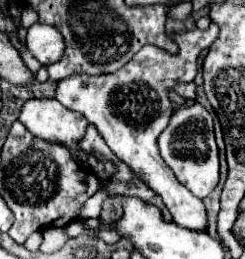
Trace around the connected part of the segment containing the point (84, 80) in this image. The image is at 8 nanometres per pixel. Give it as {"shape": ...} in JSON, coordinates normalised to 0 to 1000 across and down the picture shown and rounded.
{"shape":[[[878,89],[853,112],[796,112],[751,127],[714,127],[710,147],[731,181],[731,212],[698,212],[649,181],[592,174],[535,243],[494,259],[478,282],[445,290],[298,290],[290,305],[257,305],[233,328],[233,390],[273,421],[331,436],[404,521],[429,537],[445,575],[469,591],[486,622],[502,622],[567,691],[624,730],[706,830],[706,853],[763,884],[837,884],[845,822],[820,768],[796,768],[706,676],[665,606],[649,598],[641,529],[682,490],[706,405],[690,382],[690,351],[706,351],[714,320],[780,320],[804,290],[804,228],[829,189],[845,189],[886,151]]]}

